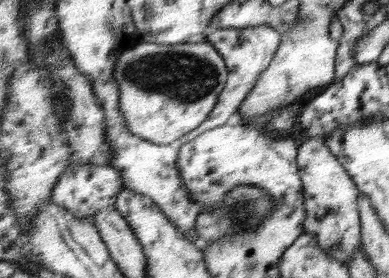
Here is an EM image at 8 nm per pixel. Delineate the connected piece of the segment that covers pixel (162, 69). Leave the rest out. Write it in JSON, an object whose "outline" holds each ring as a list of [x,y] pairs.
{"outline":[[[206,40],[199,42],[187,42],[179,44],[157,44],[151,41],[145,41],[143,43],[137,42],[134,47],[130,49],[125,48],[122,55],[116,62],[116,68],[113,75],[113,80],[116,80],[117,88],[120,88],[120,112],[124,116],[125,124],[128,125],[128,131],[133,133],[135,136],[139,136],[155,145],[168,145],[173,141],[179,140],[195,130],[204,122],[205,119],[211,114],[213,107],[219,102],[219,96],[221,91],[227,86],[227,65],[223,56],[217,52],[216,48],[213,48],[212,44],[209,44]]]}

